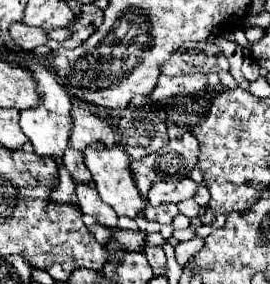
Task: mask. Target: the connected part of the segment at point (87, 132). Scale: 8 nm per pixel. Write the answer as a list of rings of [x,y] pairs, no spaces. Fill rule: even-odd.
[[[84,103],[72,105],[72,117],[74,117],[74,129],[70,135],[70,147],[84,151],[92,141],[100,141],[106,147],[110,147],[112,143],[116,143],[114,131],[110,129],[110,125],[98,117],[90,107],[86,107]]]

